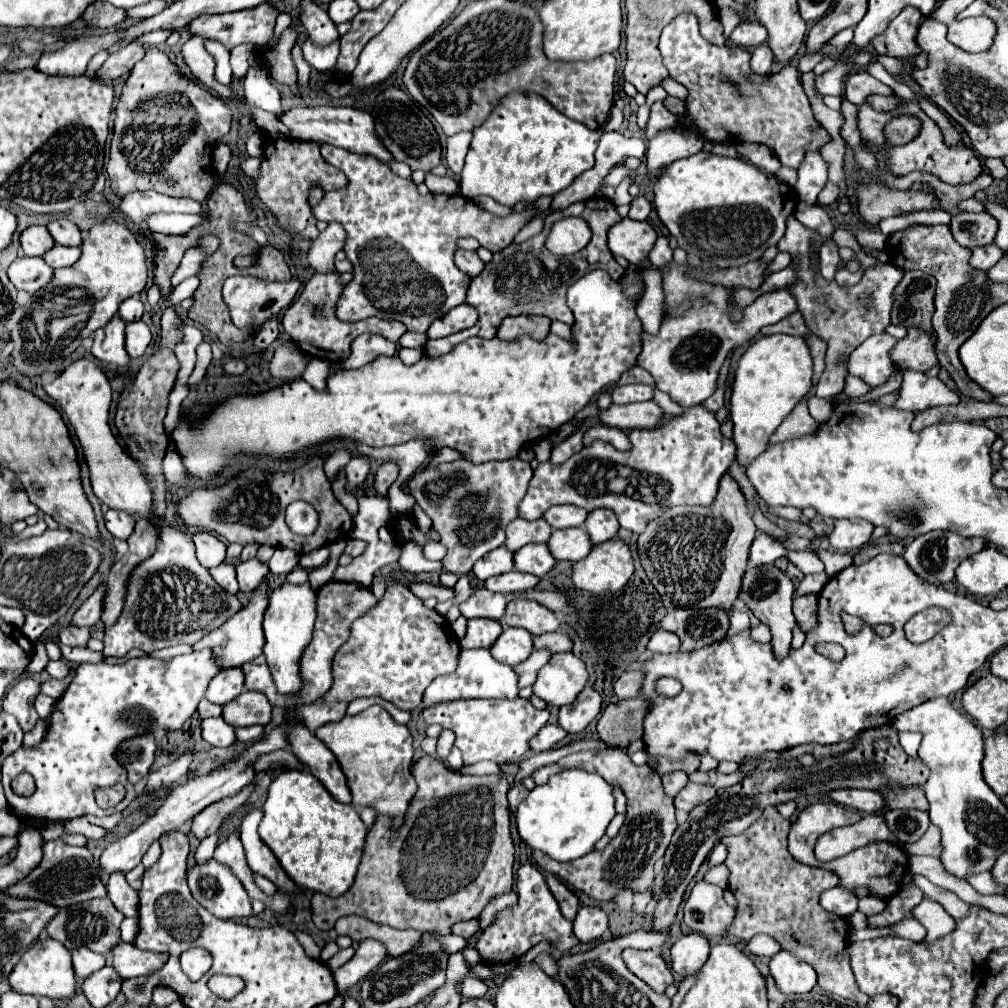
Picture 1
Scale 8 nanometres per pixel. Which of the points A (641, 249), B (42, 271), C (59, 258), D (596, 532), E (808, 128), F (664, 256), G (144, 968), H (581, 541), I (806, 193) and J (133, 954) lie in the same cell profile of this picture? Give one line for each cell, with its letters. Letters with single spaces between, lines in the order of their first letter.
A
B
C
D
E
F
G J
H
I

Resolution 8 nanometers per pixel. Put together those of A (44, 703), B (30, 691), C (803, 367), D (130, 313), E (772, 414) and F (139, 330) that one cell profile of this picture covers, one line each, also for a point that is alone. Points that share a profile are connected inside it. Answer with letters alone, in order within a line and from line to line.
A
B
C E
D
F

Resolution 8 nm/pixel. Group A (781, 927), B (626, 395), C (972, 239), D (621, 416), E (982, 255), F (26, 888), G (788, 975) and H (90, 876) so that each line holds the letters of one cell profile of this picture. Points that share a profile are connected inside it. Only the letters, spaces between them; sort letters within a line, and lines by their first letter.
A
B
C
D
E
F H
G

